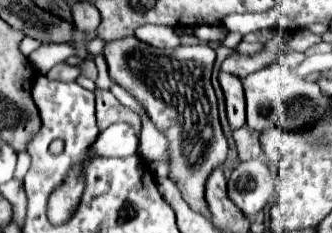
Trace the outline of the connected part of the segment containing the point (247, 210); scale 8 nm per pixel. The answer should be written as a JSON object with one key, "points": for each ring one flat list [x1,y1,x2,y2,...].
{"points":[[242,161,228,179,228,197,244,215,256,215,276,191,276,181,266,163]]}

